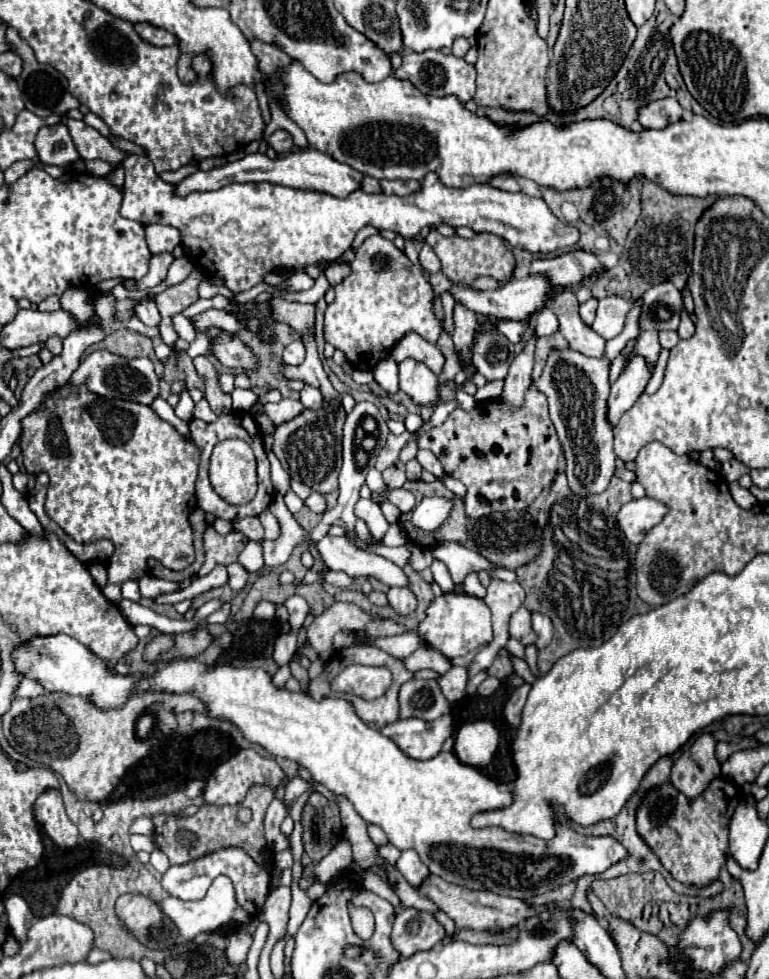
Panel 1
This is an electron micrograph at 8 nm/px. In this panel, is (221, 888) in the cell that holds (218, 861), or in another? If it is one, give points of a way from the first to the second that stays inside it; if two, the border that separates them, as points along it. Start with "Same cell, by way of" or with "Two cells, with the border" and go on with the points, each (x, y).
Two cells, with the border (184, 900), (202, 900), (206, 896), (207, 890), (211, 887), (213, 880), (220, 875), (225, 875), (233, 883), (235, 900), (250, 916)

